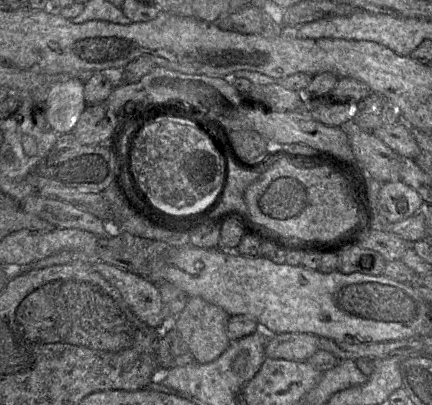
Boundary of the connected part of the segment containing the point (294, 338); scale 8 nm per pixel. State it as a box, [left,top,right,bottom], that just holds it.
[264,333,319,361]

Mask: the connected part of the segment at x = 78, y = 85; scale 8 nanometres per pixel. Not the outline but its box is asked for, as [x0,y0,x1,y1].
[44,77,87,135]

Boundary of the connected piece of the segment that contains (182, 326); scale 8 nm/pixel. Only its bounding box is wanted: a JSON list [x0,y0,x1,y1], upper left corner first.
[174,297,230,363]

